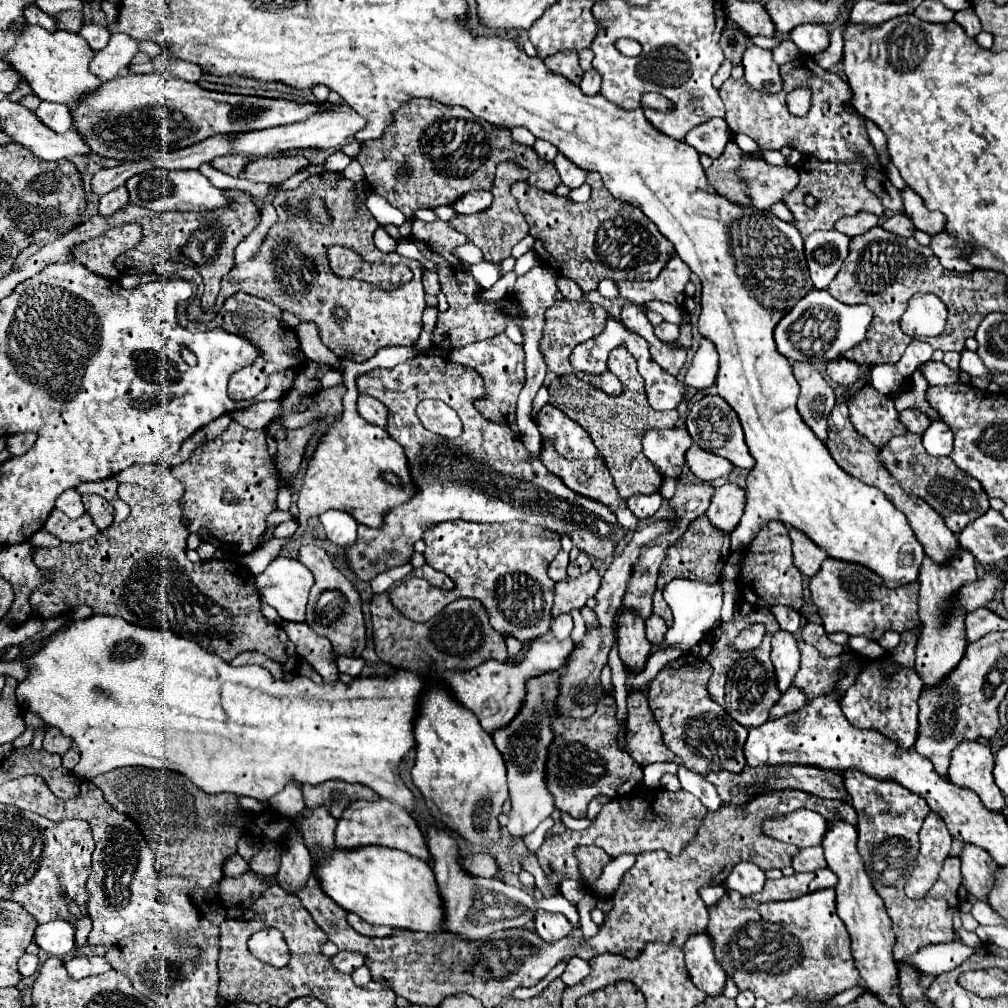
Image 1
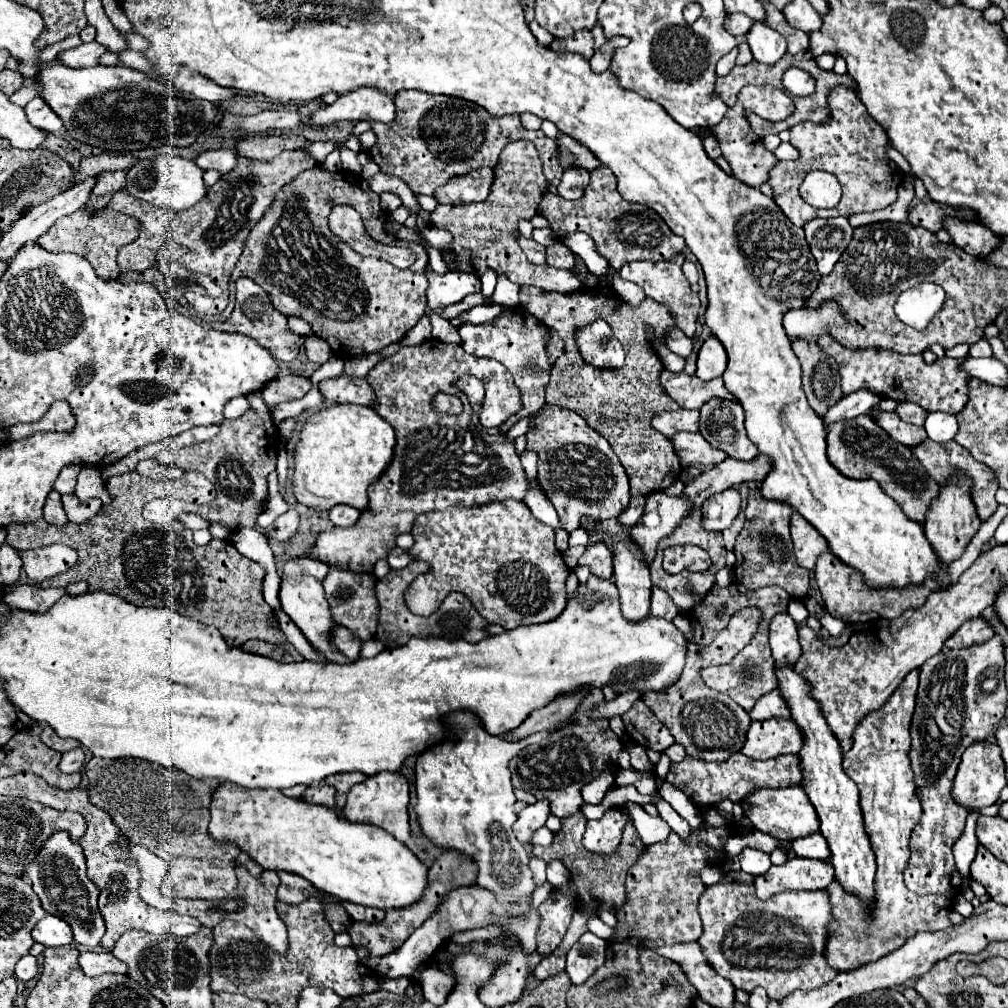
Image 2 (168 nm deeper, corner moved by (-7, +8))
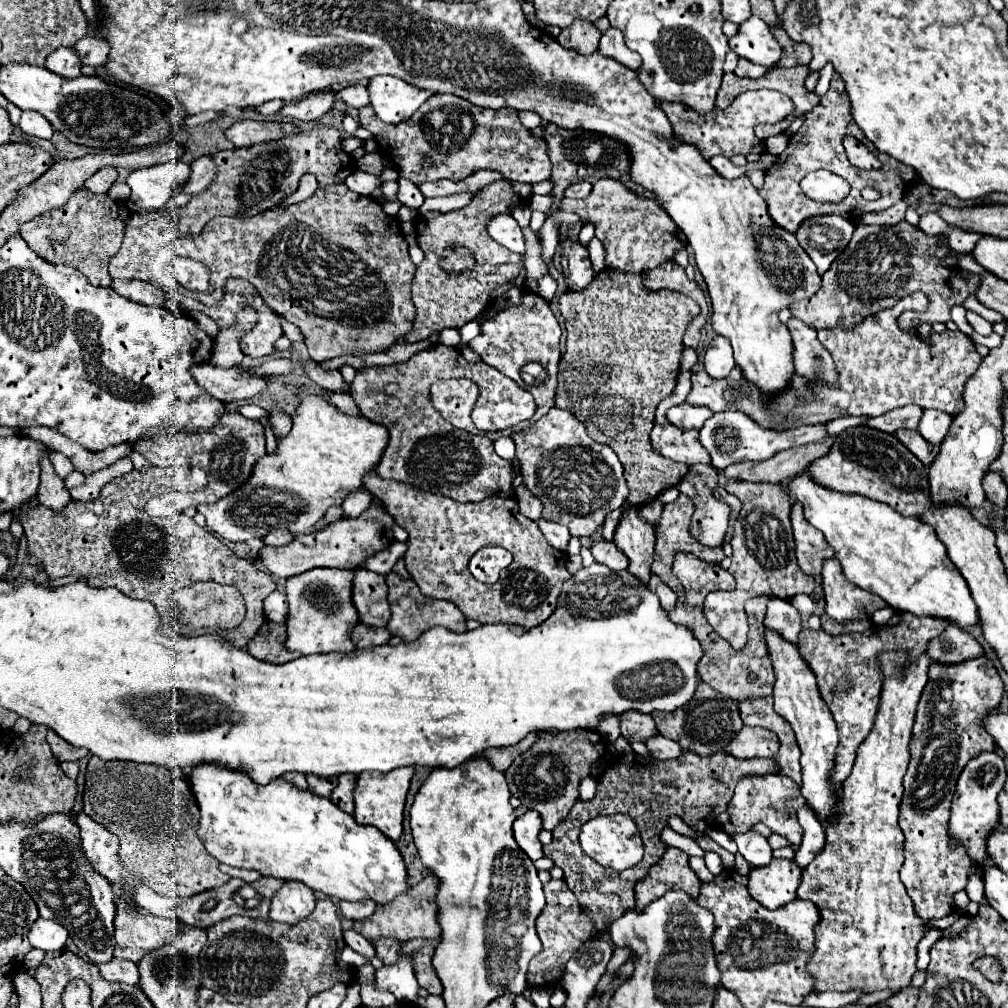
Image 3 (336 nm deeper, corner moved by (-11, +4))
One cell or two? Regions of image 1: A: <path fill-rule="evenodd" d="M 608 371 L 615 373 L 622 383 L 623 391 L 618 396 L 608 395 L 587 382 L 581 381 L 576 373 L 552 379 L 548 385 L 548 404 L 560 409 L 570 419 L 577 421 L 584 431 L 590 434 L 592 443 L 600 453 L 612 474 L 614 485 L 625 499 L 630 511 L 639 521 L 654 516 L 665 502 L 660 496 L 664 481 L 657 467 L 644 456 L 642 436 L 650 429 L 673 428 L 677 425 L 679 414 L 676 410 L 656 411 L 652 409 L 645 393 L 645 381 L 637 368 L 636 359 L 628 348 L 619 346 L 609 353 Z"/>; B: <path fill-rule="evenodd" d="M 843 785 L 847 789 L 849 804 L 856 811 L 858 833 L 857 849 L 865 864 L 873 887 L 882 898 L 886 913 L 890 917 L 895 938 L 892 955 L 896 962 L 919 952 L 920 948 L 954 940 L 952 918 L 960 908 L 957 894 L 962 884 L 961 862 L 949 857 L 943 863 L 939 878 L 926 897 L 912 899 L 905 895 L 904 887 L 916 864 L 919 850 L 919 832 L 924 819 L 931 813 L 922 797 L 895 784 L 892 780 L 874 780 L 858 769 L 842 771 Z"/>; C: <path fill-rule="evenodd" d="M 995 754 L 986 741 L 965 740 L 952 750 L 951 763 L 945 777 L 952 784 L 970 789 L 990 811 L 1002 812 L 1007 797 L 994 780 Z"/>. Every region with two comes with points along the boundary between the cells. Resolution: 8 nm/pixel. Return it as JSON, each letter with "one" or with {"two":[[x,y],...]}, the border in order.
{"A":{"two":[[658,492],[635,493],[625,500]]},"B":"one","C":"one"}

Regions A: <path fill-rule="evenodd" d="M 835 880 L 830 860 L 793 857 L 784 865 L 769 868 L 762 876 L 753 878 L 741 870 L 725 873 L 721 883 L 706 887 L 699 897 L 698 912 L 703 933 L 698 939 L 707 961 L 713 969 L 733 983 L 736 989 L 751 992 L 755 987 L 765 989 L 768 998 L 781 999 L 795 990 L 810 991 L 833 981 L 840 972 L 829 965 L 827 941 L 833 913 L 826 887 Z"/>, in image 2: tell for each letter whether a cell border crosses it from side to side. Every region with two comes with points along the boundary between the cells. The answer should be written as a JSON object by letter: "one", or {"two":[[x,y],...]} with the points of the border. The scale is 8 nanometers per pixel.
{"A":{"two":[[754,878],[752,882],[755,893],[762,899],[787,889],[825,889]]}}

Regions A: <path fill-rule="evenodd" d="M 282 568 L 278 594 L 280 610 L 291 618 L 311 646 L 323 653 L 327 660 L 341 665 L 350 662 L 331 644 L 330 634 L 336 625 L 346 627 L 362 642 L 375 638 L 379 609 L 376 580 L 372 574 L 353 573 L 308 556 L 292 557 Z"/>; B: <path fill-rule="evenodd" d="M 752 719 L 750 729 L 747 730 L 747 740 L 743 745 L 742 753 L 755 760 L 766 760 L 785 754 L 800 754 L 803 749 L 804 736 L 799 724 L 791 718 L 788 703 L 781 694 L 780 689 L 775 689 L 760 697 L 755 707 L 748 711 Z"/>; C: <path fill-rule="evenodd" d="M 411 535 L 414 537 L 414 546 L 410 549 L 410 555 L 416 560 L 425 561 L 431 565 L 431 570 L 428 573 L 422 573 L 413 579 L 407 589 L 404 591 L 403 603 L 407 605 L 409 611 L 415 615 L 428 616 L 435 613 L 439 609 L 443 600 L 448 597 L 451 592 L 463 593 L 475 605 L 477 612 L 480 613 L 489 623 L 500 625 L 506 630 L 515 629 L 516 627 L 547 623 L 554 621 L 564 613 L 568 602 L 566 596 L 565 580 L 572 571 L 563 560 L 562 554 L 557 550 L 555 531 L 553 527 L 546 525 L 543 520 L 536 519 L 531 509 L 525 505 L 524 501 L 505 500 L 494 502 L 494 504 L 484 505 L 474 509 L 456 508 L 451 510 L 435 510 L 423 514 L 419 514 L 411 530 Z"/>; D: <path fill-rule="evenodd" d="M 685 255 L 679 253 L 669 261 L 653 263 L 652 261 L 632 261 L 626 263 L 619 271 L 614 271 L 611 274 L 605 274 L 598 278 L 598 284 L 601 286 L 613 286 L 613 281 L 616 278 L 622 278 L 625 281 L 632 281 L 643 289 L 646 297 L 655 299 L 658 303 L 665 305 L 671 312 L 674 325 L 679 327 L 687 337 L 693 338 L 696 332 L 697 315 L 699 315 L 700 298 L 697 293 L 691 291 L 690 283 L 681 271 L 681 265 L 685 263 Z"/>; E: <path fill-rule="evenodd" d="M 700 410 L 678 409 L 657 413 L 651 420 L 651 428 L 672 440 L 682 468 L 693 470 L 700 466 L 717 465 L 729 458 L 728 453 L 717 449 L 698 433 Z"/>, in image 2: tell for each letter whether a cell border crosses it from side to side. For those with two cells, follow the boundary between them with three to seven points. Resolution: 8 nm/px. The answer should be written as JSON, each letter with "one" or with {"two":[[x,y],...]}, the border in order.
{"A":{"two":[[328,564],[328,570],[322,579],[322,588],[330,617],[336,624]]},"B":{"two":[[790,718],[771,717],[752,720]]},"C":"one","D":"one","E":{"two":[[697,432],[679,431],[672,439]]}}

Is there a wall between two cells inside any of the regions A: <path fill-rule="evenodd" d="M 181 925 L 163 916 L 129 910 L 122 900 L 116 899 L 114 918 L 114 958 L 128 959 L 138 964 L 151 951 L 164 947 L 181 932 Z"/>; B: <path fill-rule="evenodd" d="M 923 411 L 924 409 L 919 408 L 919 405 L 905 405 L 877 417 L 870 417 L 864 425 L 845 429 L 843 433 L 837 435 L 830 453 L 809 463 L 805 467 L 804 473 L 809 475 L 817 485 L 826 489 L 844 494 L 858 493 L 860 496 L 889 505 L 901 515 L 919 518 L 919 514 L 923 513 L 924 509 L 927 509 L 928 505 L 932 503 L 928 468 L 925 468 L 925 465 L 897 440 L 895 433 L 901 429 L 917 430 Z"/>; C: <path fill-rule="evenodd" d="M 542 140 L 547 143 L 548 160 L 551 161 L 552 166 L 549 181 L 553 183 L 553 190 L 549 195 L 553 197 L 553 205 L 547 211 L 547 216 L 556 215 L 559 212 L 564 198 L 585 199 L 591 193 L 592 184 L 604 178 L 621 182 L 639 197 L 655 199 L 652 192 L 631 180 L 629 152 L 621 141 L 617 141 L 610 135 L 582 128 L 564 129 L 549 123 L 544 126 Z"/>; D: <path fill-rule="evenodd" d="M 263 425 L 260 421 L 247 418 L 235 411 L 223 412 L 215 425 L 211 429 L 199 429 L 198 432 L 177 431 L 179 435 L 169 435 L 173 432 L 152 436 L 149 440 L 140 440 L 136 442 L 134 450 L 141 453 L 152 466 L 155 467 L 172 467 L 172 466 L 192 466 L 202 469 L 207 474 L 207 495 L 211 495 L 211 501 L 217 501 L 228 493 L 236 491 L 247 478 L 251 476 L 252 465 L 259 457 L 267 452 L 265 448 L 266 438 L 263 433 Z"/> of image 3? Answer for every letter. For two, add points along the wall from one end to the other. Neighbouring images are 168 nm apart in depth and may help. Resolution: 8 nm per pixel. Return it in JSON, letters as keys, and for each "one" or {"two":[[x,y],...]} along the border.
{"A":"one","B":{"two":[[863,425],[879,430],[894,434]]},"C":{"two":[[592,183],[587,180],[577,180],[563,192],[564,197]]},"D":"one"}

